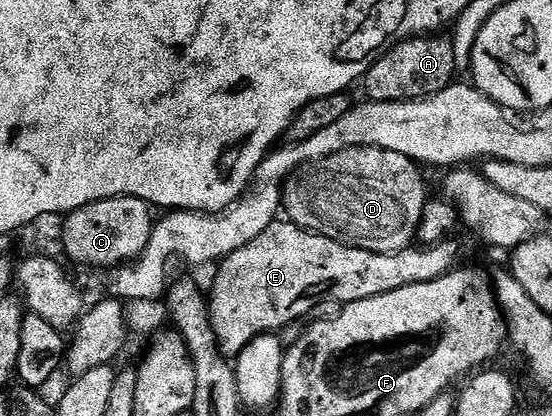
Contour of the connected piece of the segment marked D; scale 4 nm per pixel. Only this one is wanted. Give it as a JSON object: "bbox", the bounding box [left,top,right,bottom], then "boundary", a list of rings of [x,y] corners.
{"bbox":[283,148,429,252],"boundary":[[[350,148],[344,152],[333,154],[329,158],[318,161],[306,170],[300,171],[298,175],[287,181],[283,185],[283,208],[285,216],[290,223],[295,224],[299,228],[305,228],[309,232],[315,232],[319,236],[328,236],[334,240],[340,240],[343,244],[349,244],[357,248],[364,248],[370,252],[401,252],[405,248],[412,247],[413,241],[416,239],[419,223],[422,221],[422,211],[429,201],[427,188],[423,185],[423,176],[420,165],[411,160],[405,154],[397,154],[393,150],[381,150],[380,148]]]}

